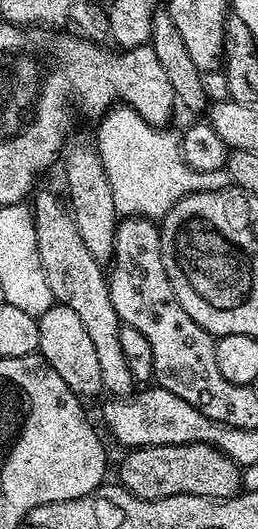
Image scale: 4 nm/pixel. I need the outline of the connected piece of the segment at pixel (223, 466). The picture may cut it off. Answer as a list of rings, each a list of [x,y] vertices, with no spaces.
[[[146,445],[128,450],[121,465],[119,483],[139,499],[154,501],[171,495],[203,495],[204,497],[236,497],[242,492],[242,466],[223,455],[214,445]]]

